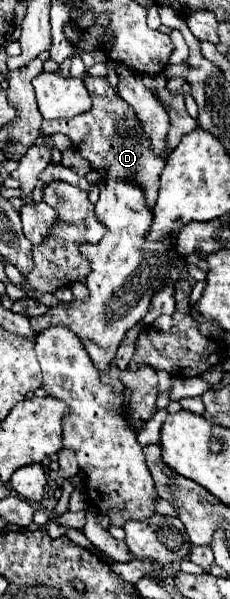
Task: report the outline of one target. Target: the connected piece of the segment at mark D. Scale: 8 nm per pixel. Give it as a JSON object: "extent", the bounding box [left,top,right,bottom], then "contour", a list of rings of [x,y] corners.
{"extent":[42,75,166,209],"contour":[[[84,75],[86,87],[94,87],[94,105],[88,113],[80,113],[72,119],[62,119],[62,125],[58,125],[58,119],[42,121],[44,133],[64,133],[72,139],[74,147],[82,153],[82,157],[90,163],[94,171],[100,171],[104,179],[126,179],[142,185],[142,191],[146,193],[146,205],[150,209],[156,203],[158,193],[158,179],[160,171],[164,169],[166,155],[158,155],[150,149],[150,139],[146,133],[142,133],[142,125],[136,117],[136,113],[118,97],[118,93],[110,87],[106,77],[90,77]]]}

